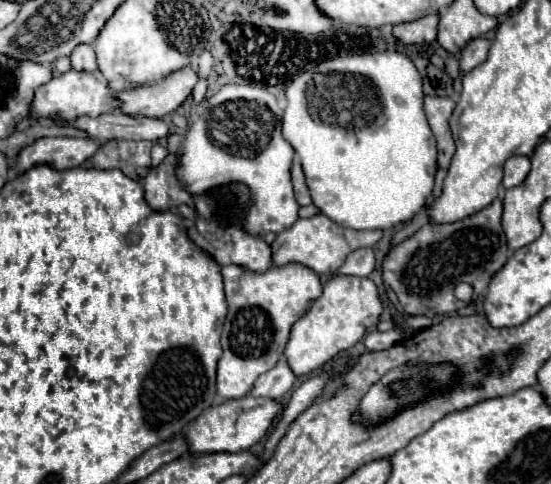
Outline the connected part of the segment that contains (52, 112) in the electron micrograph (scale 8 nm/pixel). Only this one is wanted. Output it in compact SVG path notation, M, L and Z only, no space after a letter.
M67 71L57 77L53 77L49 83L39 87L39 99L33 101L33 117L47 117L47 119L65 119L73 121L81 115L99 117L103 113L113 113L121 107L121 101L115 97L115 93L97 77L93 71Z

